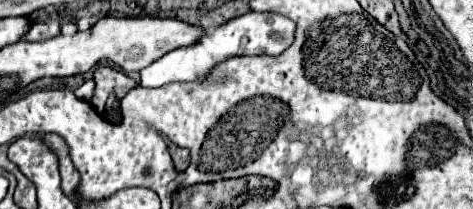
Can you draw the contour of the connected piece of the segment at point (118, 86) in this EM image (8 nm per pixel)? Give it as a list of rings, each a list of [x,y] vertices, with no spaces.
[[[96,66],[94,70],[94,95],[90,101],[94,109],[99,113],[105,112],[106,98],[108,94],[116,94],[118,100],[122,100],[132,88],[136,88],[136,80],[132,80],[130,76],[126,76],[124,72],[118,72],[110,66]]]

